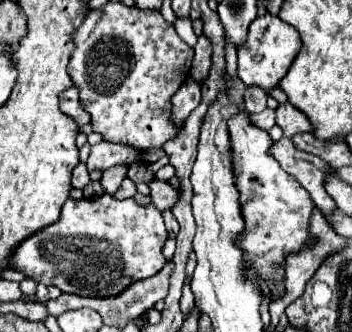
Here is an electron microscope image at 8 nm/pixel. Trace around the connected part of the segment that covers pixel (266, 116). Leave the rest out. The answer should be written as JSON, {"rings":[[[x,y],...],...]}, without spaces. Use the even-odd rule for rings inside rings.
{"rings":[[[265,109],[265,111],[261,111],[261,113],[257,113],[257,115],[253,115],[251,117],[253,119],[253,123],[257,125],[257,127],[263,127],[263,129],[271,129],[273,125],[275,125],[275,109]]]}

